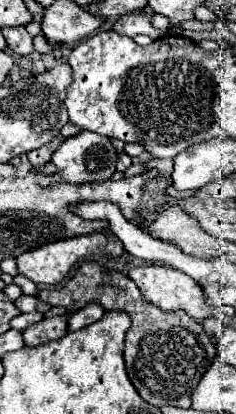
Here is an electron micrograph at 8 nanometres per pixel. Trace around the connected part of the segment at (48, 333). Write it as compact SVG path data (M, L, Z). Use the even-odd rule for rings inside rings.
M52 316L52 318L44 318L42 322L36 322L34 326L28 326L24 332L24 344L26 346L38 346L38 344L46 344L50 340L58 340L62 336L68 334L68 316Z

